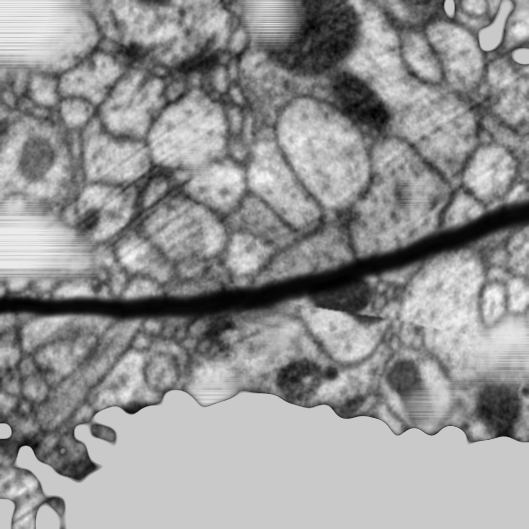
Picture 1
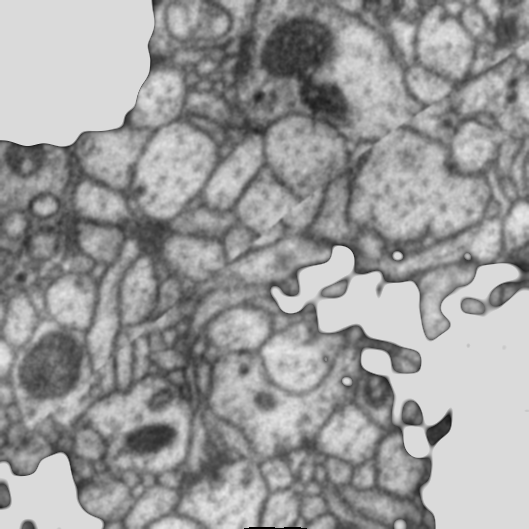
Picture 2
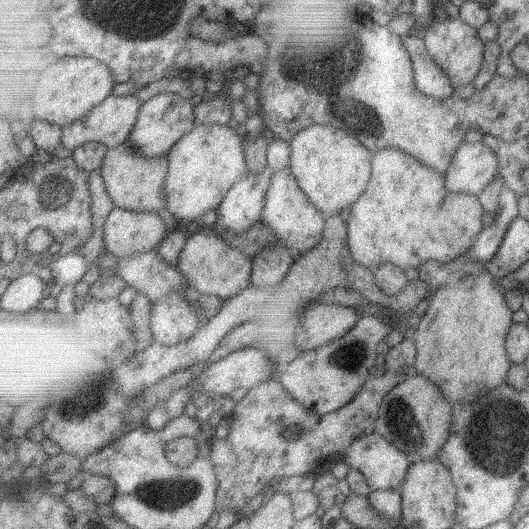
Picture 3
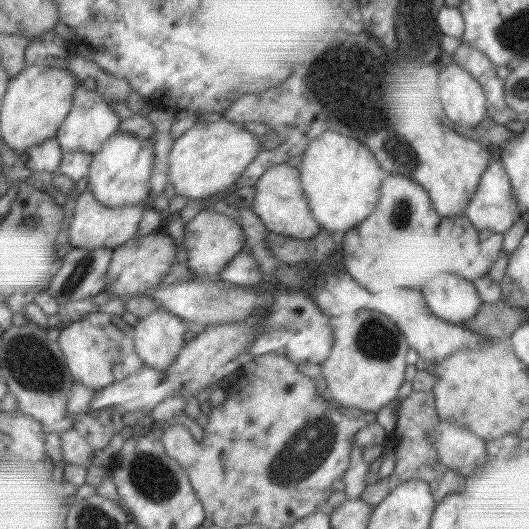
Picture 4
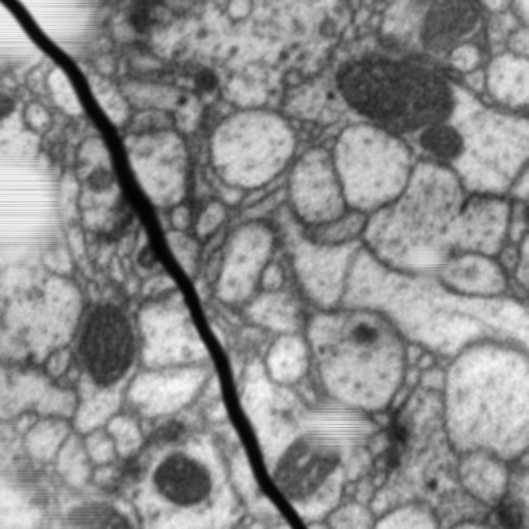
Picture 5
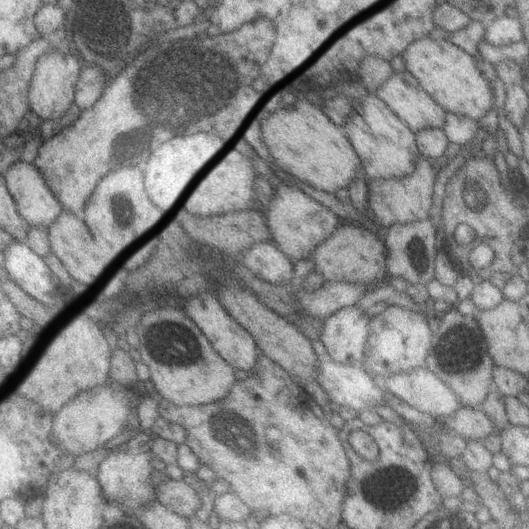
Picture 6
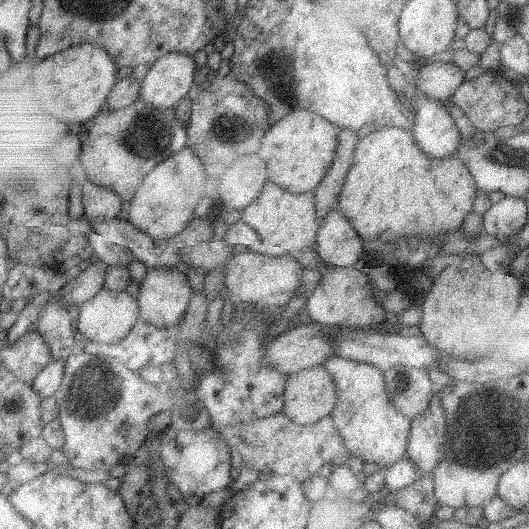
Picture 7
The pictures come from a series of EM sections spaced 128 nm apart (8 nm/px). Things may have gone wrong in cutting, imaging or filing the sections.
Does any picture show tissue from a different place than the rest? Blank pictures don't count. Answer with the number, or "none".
none

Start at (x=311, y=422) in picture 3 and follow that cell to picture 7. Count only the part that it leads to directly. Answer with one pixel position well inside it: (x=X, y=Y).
(x=276, y=443)

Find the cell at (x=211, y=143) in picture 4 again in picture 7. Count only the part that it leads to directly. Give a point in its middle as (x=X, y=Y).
(x=165, y=205)

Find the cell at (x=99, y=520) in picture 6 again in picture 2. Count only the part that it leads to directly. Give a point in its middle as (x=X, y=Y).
(x=399, y=460)

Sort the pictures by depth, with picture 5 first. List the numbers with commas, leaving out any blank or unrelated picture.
5, 4, 6, 1, 3, 2, 7

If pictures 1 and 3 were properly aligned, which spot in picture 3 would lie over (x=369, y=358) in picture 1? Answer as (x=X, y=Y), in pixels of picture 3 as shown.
(x=358, y=406)

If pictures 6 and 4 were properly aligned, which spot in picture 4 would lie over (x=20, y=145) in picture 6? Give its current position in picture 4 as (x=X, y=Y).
(x=485, y=140)

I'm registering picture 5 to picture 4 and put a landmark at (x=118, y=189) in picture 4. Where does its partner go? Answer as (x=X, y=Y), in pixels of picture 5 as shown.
(x=145, y=176)

